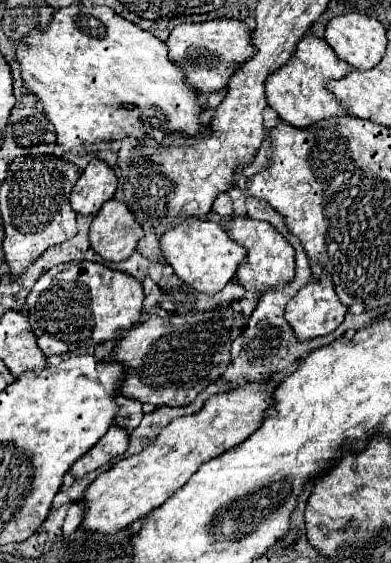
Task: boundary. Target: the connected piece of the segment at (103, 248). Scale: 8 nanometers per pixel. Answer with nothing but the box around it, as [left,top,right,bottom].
[90,199,144,261]

